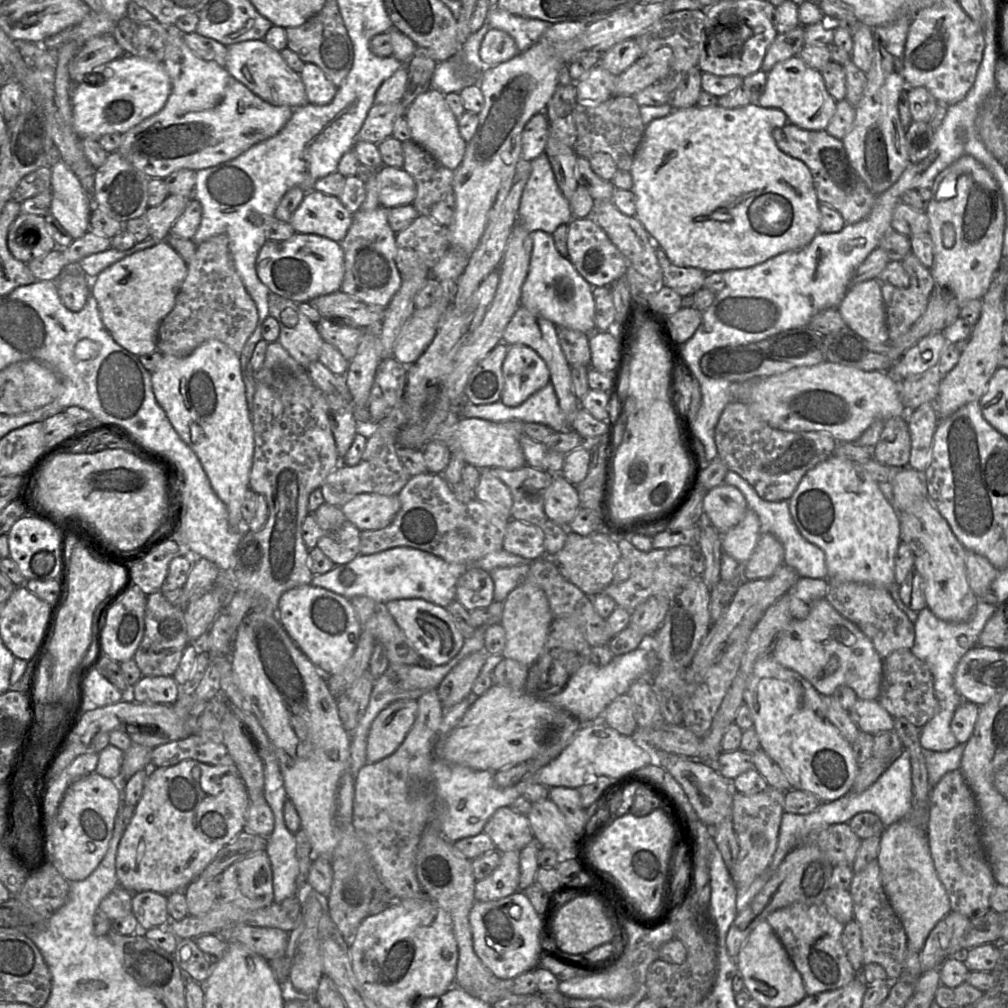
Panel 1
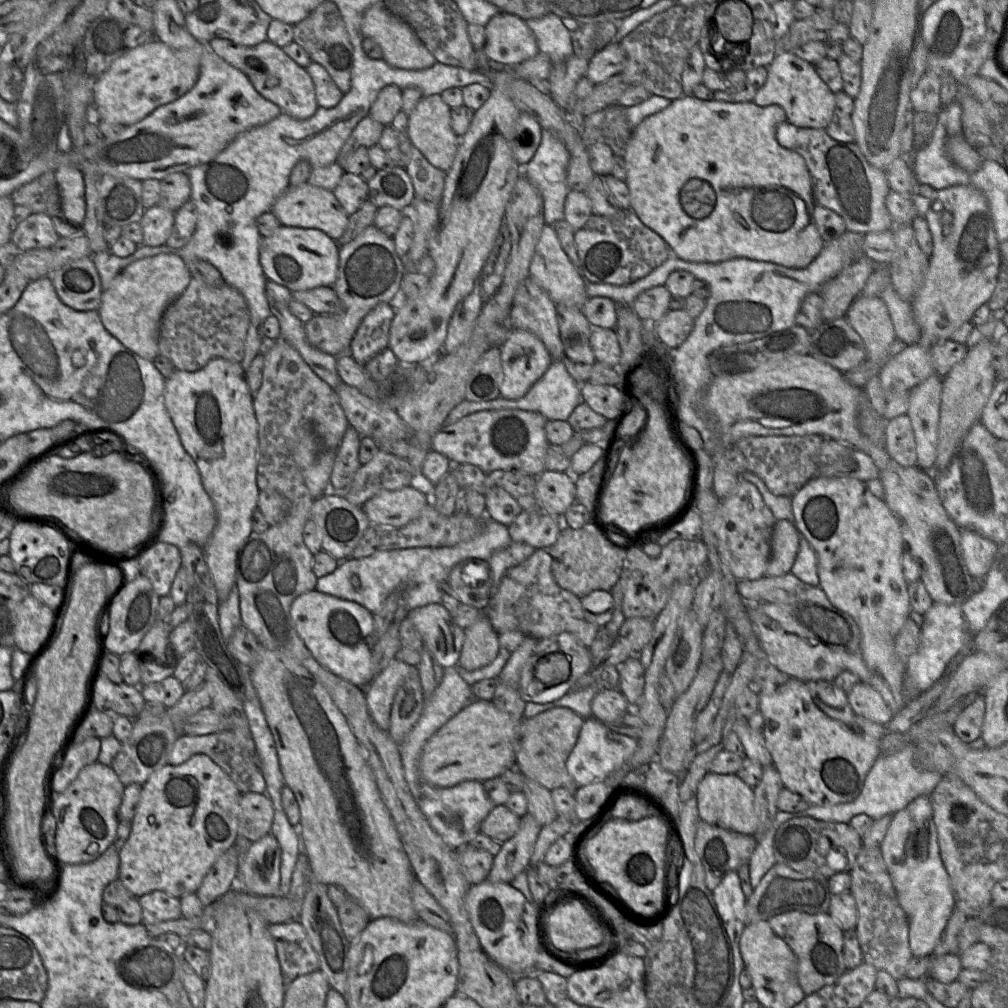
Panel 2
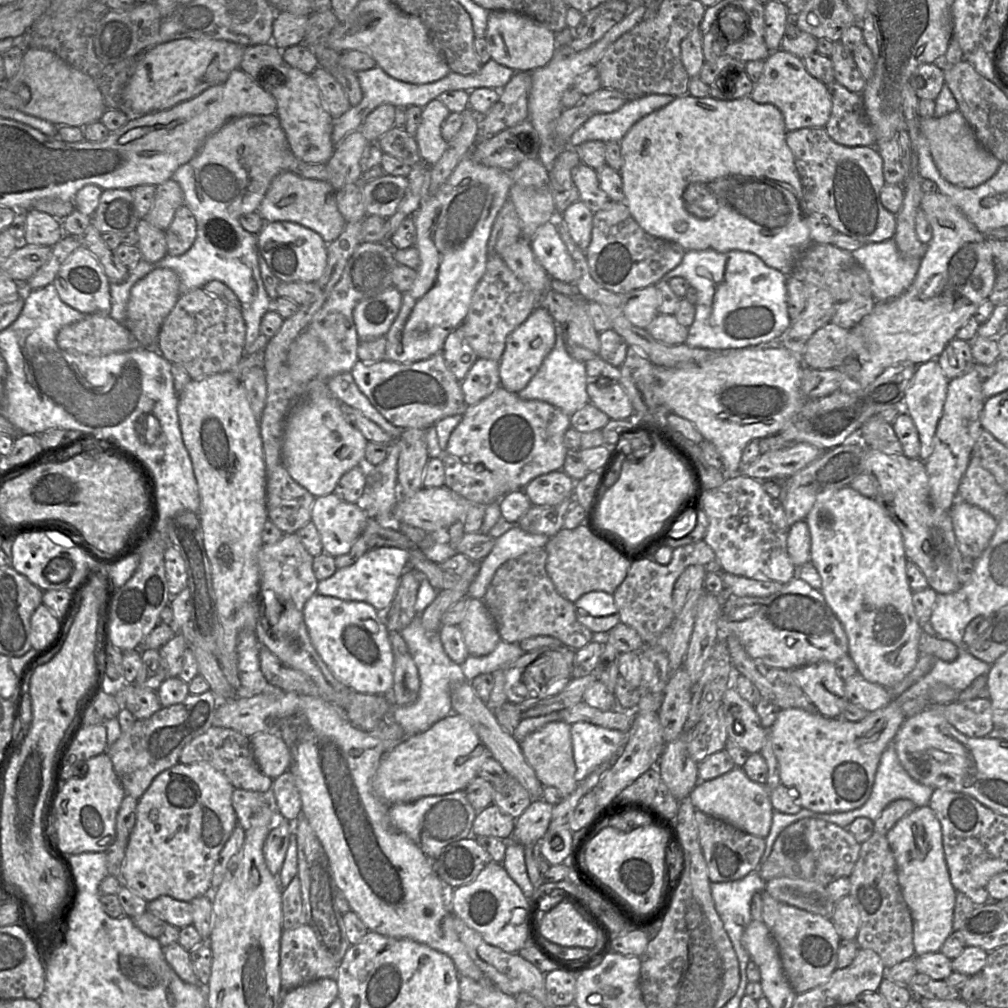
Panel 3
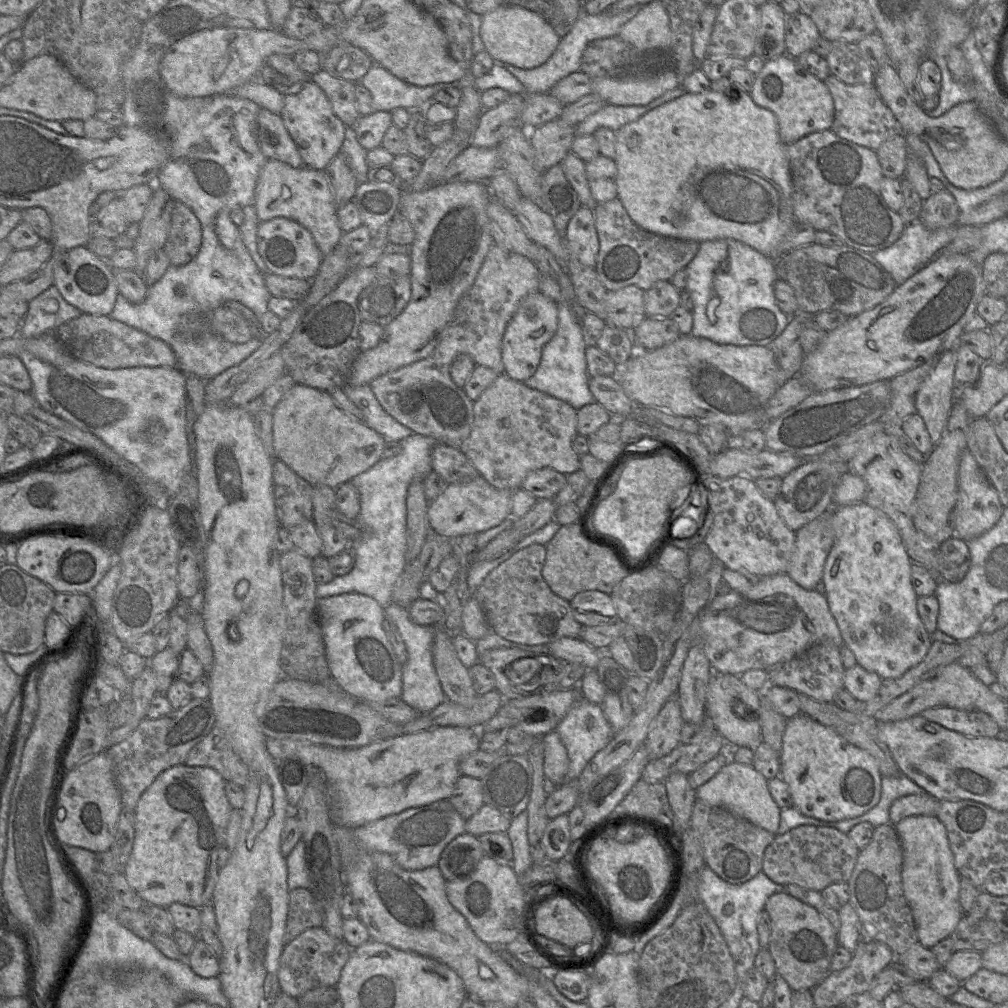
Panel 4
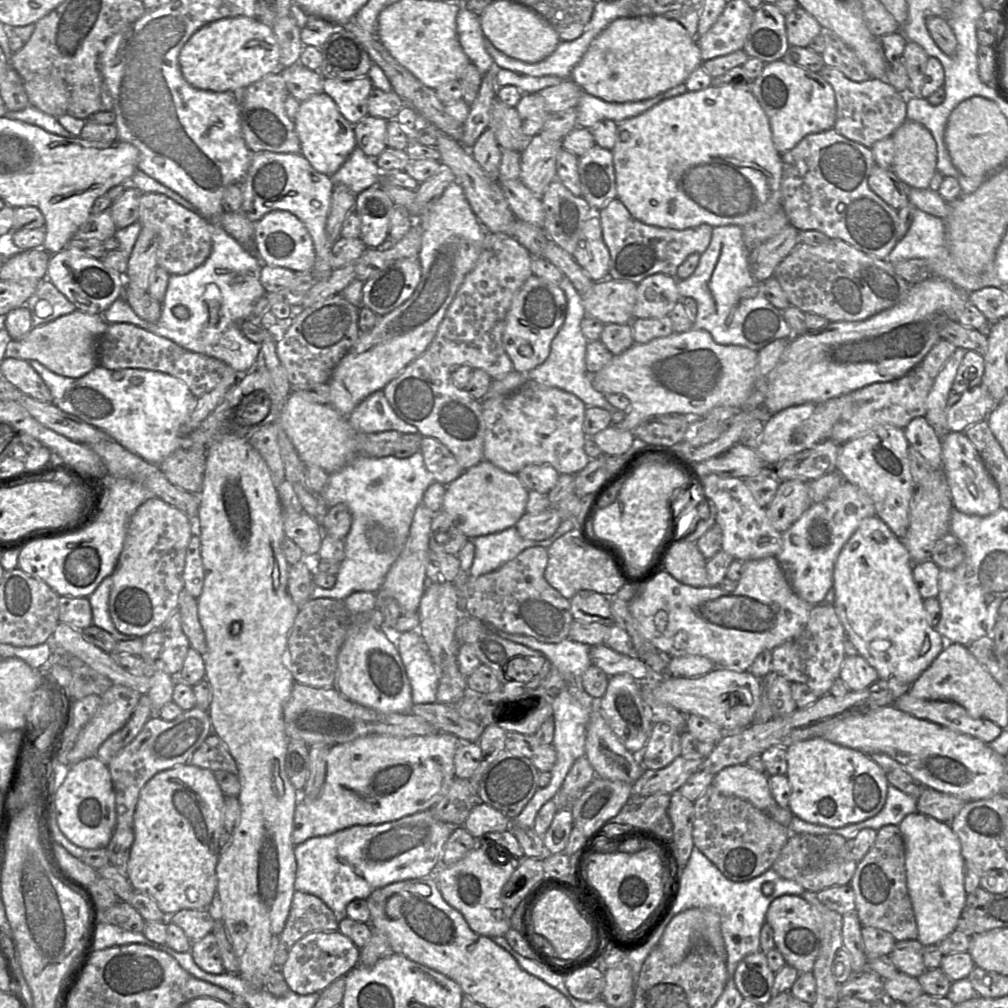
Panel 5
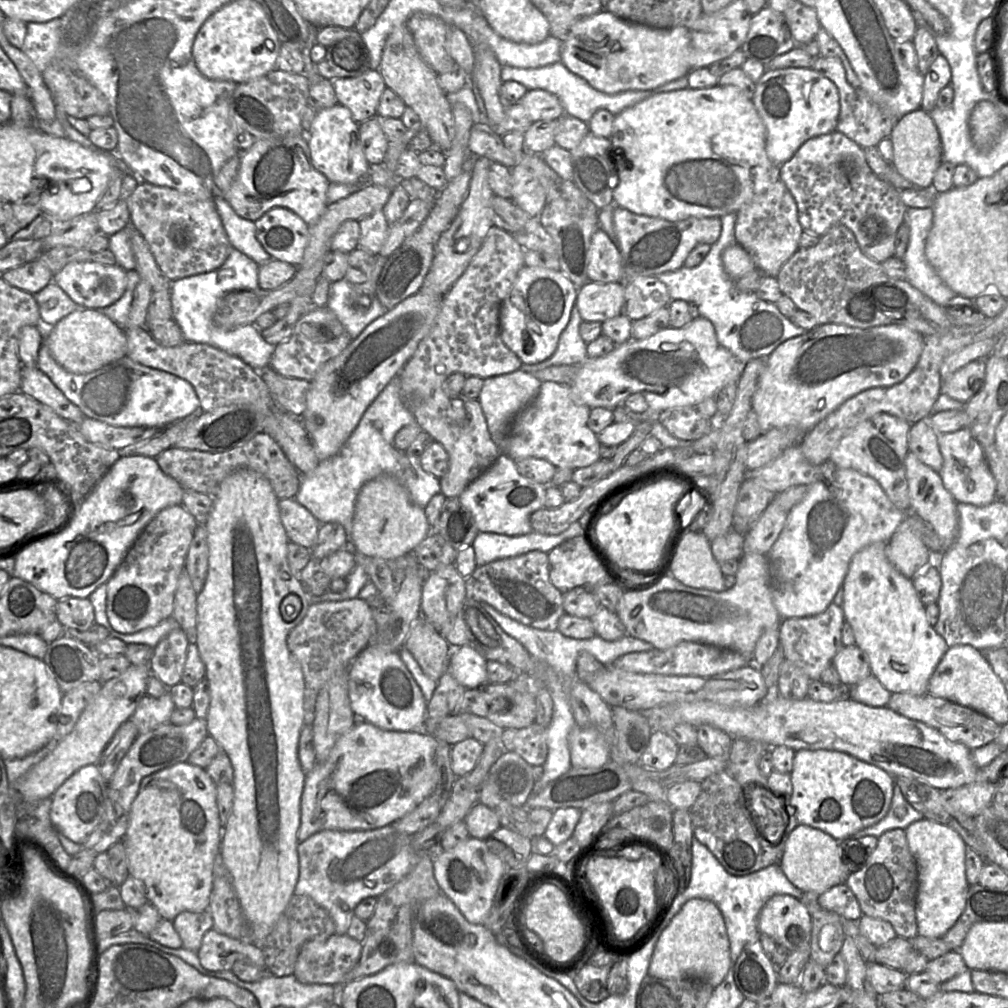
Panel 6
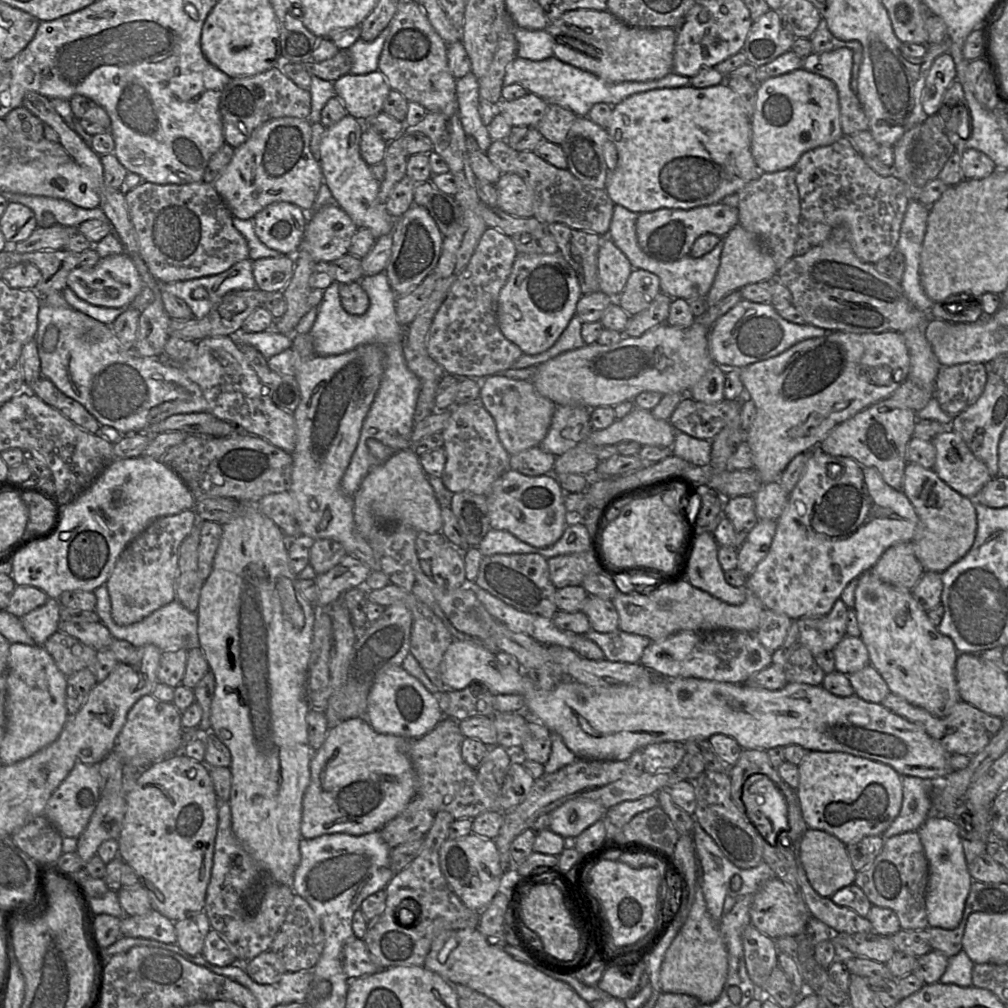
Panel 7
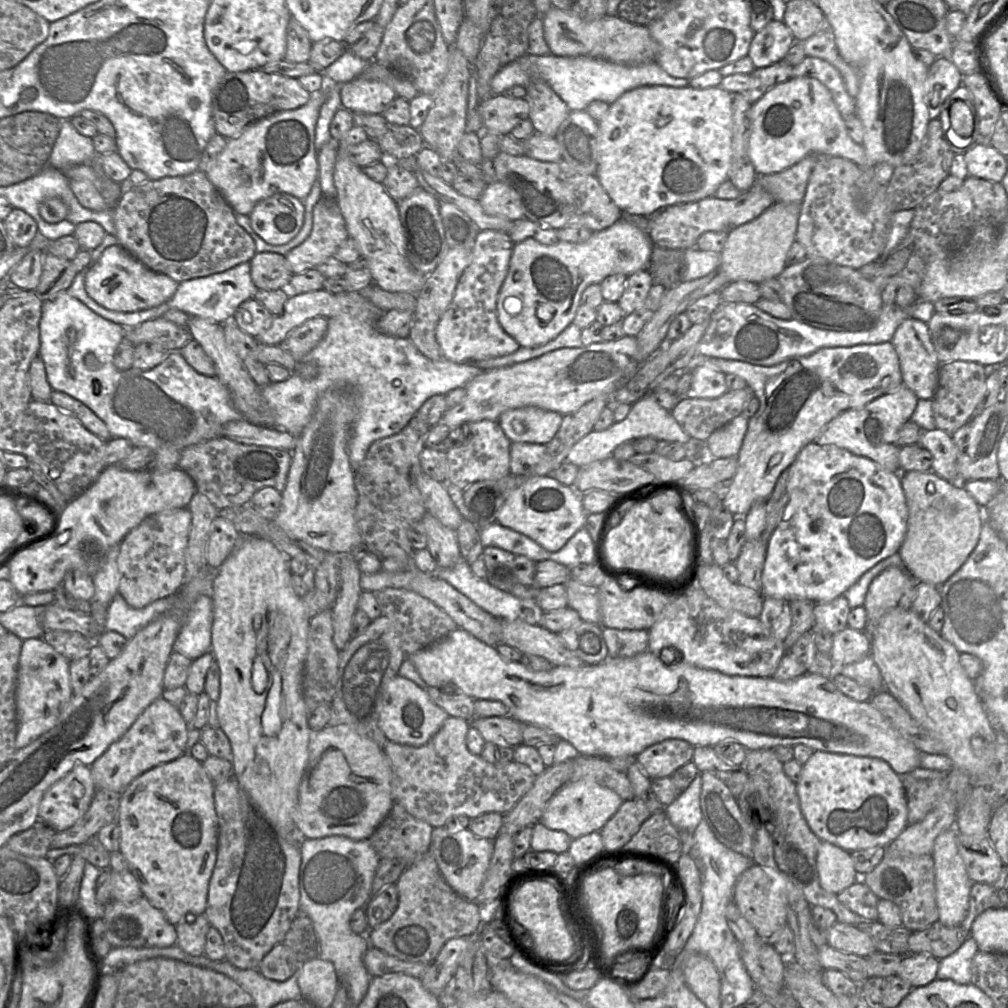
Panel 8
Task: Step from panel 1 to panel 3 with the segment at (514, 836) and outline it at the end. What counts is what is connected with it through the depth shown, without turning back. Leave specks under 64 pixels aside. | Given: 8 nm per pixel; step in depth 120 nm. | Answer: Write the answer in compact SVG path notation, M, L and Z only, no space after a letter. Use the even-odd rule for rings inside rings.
M492 804L477 813L471 836L493 836L508 841L512 837L515 826L516 820L511 815Z

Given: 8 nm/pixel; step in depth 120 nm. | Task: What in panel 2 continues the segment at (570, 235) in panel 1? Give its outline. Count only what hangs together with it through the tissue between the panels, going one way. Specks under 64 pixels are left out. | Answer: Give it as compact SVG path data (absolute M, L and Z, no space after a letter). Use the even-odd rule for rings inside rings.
M631 209L622 210L621 216L613 218L592 214L587 223L574 232L574 240L580 260L581 275L586 282L597 284L622 286L633 283L647 276L673 255L665 240L644 225Z

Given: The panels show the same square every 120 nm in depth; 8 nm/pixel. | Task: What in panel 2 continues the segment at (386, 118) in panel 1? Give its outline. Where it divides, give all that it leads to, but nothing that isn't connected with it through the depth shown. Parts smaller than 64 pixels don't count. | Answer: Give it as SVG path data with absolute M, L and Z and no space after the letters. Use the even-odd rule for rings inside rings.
M371 116L364 117L355 127L352 134L340 150L337 163L343 167L343 162L359 147L370 148L377 145L386 126L374 120Z

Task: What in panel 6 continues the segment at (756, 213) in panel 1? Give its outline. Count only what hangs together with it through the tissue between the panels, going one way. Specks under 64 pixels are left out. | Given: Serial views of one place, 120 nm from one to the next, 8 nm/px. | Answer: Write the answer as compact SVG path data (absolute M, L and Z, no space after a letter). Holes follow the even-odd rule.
M721 86L692 89L685 88L655 94L623 110L615 116L612 134L612 159L615 164L615 189L613 200L615 206L631 211L634 214L662 218L668 221L680 221L689 217L722 217L739 209L756 195L765 191L771 184L780 179L780 166L775 165L766 154L766 128L752 99L736 86Z

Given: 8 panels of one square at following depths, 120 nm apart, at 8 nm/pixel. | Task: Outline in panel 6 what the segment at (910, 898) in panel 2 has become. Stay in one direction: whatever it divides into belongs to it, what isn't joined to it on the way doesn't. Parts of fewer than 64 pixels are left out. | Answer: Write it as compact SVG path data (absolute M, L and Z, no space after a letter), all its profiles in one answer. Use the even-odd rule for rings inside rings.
M926 818L911 823L905 834L918 868L917 935L942 938L965 909L970 887L966 879L966 843L952 828Z

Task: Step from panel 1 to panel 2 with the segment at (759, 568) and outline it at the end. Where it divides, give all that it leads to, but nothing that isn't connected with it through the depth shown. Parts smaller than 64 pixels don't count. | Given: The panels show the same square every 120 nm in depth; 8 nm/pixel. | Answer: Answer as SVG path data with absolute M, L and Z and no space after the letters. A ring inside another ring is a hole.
M788 520L776 521L771 535L771 554L765 576L790 573L799 549L801 534Z

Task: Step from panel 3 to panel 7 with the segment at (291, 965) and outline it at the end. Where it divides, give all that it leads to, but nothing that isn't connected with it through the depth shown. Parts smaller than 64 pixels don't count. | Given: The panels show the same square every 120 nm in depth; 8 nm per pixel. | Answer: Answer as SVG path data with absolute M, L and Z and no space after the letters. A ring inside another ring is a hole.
M354 936L343 946L342 966L349 981L381 970L371 959L365 941Z

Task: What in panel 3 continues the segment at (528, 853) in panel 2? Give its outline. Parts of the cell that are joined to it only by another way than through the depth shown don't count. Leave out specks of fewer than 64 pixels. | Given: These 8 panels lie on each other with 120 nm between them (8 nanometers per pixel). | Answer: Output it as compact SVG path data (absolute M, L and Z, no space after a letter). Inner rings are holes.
M544 799L531 802L528 809L516 819L511 839L523 846L540 842L549 829L554 806Z

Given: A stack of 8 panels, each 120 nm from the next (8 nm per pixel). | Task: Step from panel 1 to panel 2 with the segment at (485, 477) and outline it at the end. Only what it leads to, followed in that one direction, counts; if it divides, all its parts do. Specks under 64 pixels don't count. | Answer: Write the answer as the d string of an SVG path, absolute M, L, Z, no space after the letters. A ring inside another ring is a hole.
M490 488L484 498L486 516L505 526L509 526L523 511L519 503L503 488Z

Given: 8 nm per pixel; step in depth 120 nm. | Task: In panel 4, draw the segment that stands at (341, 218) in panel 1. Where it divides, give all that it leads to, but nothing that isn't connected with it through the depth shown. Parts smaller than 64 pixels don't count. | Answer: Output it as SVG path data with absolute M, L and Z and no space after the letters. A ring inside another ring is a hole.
M268 159L257 181L253 206L261 222L285 217L305 227L313 235L324 257L333 251L344 233L339 225L338 207L324 170L319 171L306 165L295 168Z

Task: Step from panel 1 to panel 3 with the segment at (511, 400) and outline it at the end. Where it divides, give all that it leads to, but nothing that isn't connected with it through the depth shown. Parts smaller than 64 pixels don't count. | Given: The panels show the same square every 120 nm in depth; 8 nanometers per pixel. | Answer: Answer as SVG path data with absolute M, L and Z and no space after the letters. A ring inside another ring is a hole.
M538 306L530 316L506 339L499 361L500 386L511 393L519 393L539 370L556 341L556 322L543 306Z

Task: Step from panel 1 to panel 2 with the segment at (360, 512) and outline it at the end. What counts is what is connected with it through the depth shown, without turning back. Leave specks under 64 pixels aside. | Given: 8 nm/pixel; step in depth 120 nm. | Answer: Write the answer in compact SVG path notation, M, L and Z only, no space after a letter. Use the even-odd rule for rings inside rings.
M408 486L395 491L382 491L362 506L371 525L400 528L414 519L427 504L427 497Z

